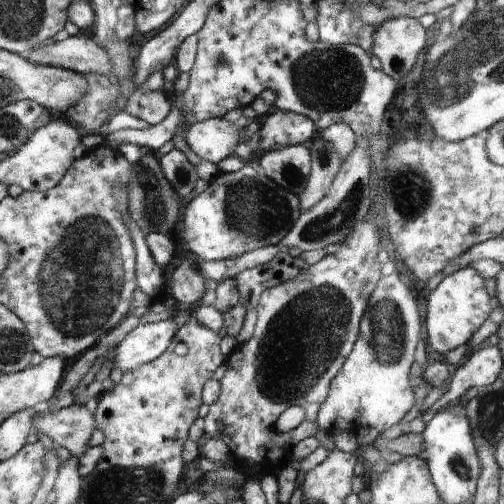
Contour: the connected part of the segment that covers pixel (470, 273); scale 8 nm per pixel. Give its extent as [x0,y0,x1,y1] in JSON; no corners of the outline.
[425,267,492,355]

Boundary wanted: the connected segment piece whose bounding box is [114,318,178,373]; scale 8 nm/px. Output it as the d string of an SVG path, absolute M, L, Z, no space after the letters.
M173 318L157 323L144 323L136 326L114 349L114 368L118 367L123 373L135 371L144 365L155 361L170 344L178 330Z

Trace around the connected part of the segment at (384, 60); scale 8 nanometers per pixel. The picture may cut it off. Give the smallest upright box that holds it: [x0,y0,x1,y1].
[370,17,427,81]

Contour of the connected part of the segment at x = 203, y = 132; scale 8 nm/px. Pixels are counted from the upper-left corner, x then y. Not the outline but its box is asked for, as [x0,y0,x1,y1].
[185,116,247,164]

